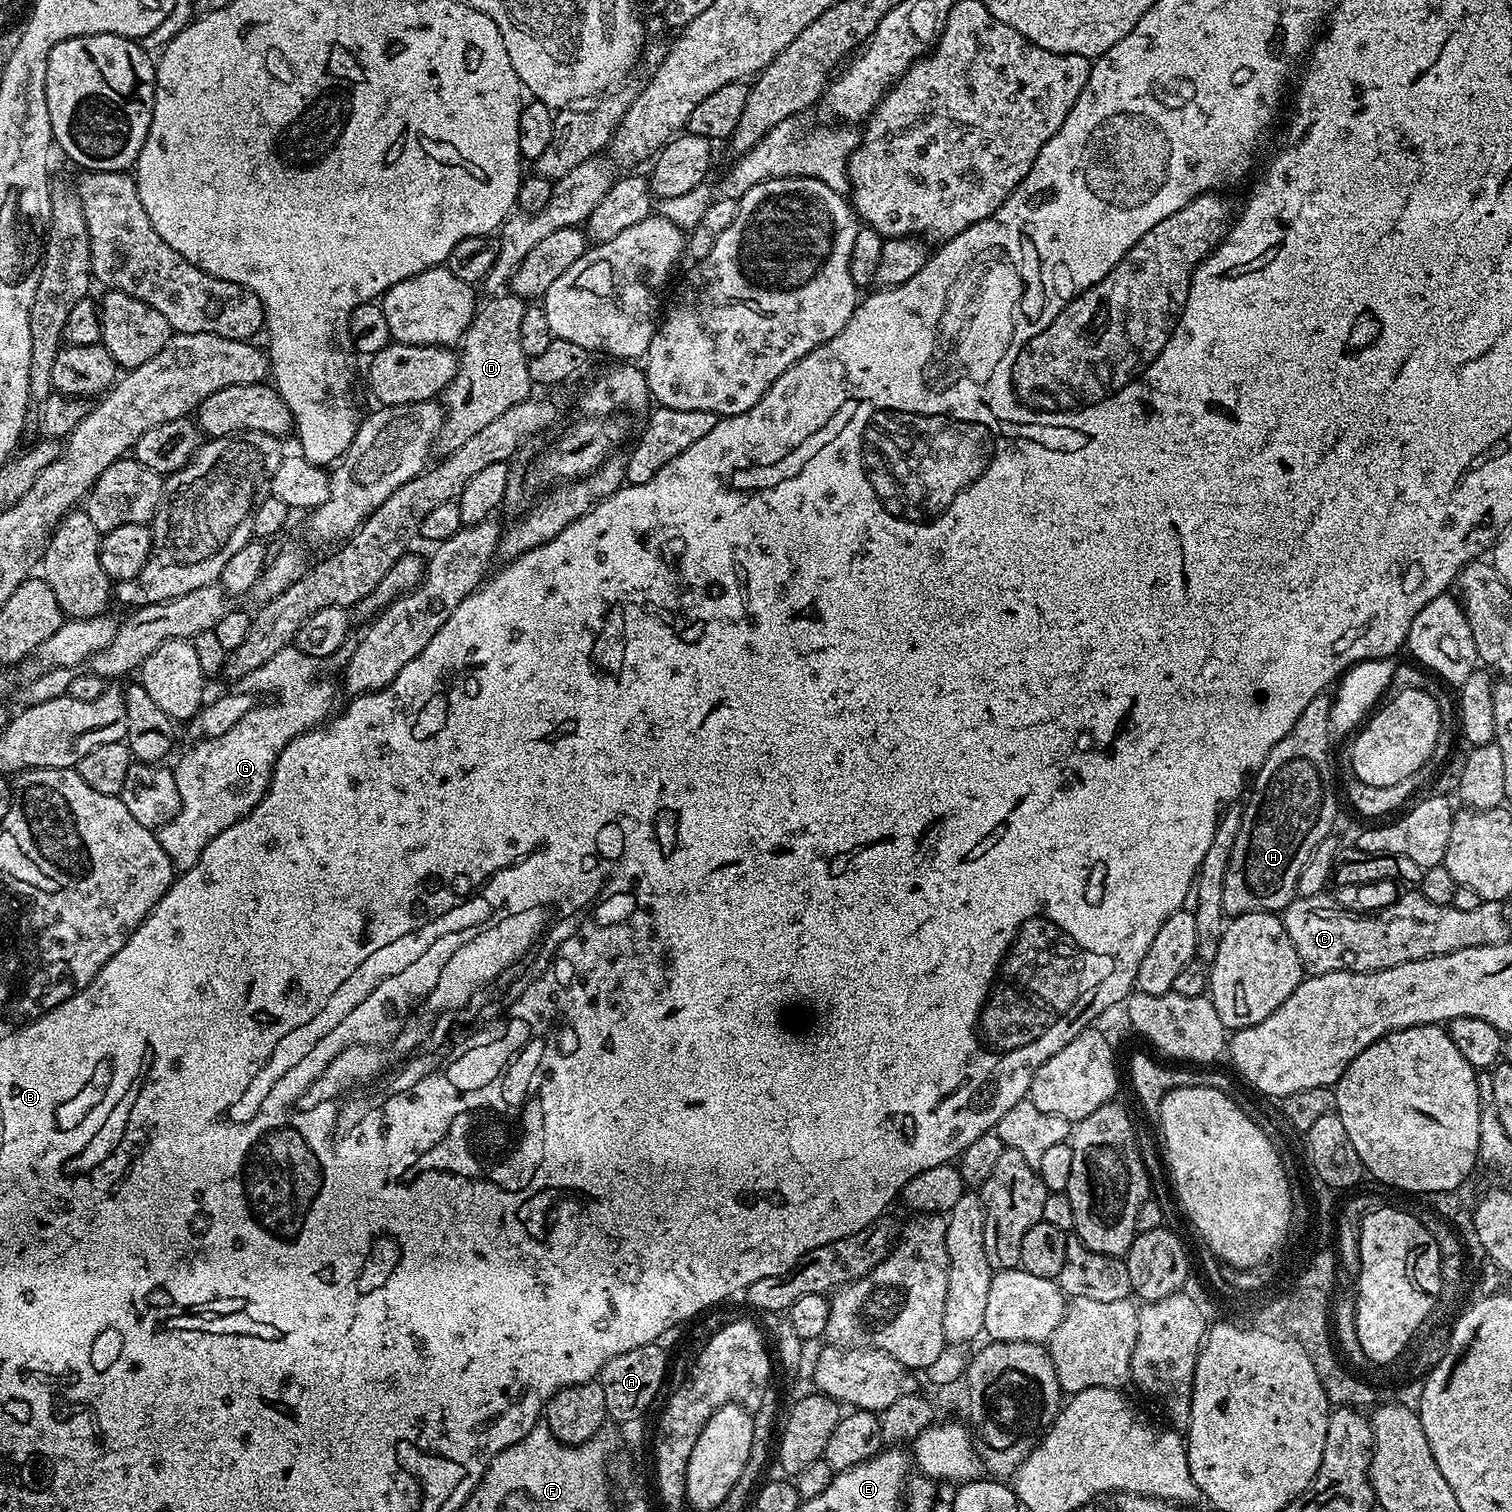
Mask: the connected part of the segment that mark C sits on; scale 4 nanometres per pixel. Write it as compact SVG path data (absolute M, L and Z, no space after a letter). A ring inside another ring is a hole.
M1408 890L1400 904L1393 908L1384 908L1381 912L1356 918L1354 913L1347 912L1334 897L1328 895L1297 895L1282 912L1286 934L1298 954L1301 969L1308 976L1331 972L1377 972L1383 968L1414 962L1416 952L1400 952L1400 944L1412 936L1412 932L1404 932L1404 928L1412 928L1412 924L1416 924L1416 916L1420 916L1420 924L1428 924L1428 928L1436 924L1436 932L1440 932L1436 940L1444 944L1444 924L1448 924L1451 904L1440 906L1440 912L1432 912L1432 908L1438 906L1428 902L1428 916L1424 916L1424 912L1420 912L1420 904L1424 904L1426 898L1419 891ZM1436 916L1444 916L1444 920L1436 920Z

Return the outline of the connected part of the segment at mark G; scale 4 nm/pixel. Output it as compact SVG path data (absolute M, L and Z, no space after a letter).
M295 646L278 650L274 658L270 658L262 666L245 676L242 684L249 693L273 692L277 700L273 704L257 703L230 730L221 736L209 736L201 739L197 748L192 748L177 764L174 764L176 781L178 782L178 798L180 799L180 812L170 822L166 822L158 829L162 850L170 858L173 869L177 873L190 870L194 862L202 854L202 850L222 830L234 826L244 816L249 816L254 806L260 804L260 799L272 781L272 771L282 754L282 750L296 736L308 732L329 719L332 708L332 684L328 680L316 680L316 671L320 668L321 661L315 656L307 656Z

